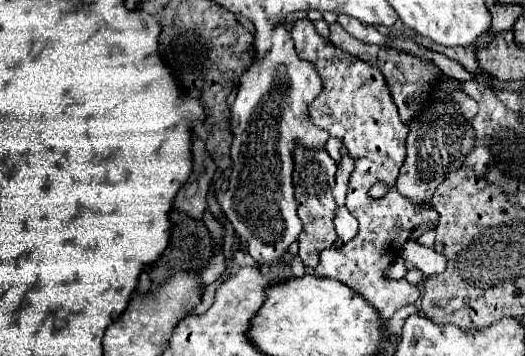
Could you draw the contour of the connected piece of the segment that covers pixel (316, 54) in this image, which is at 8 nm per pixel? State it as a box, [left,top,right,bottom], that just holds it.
[291,19,439,321]

